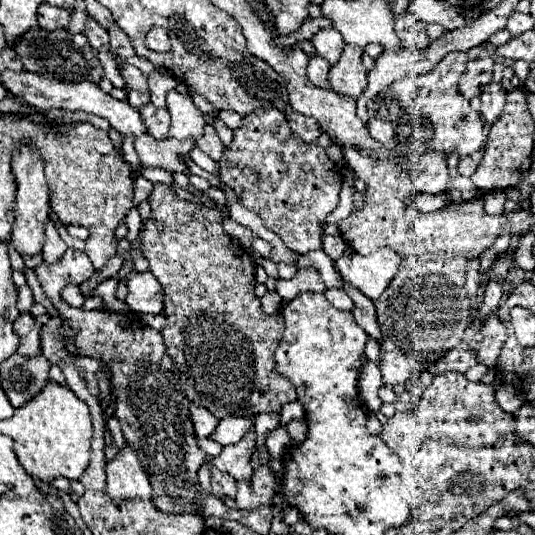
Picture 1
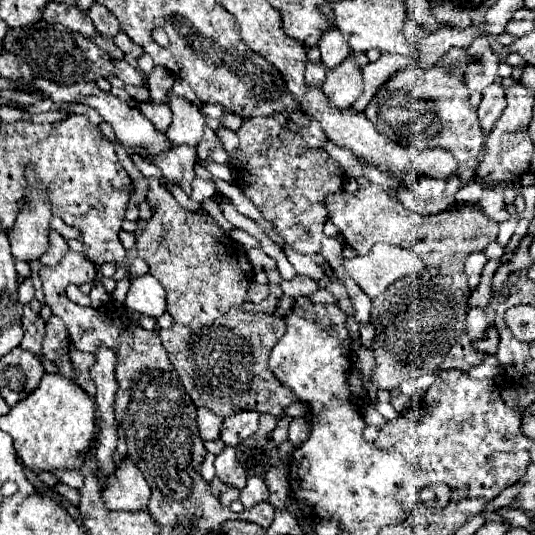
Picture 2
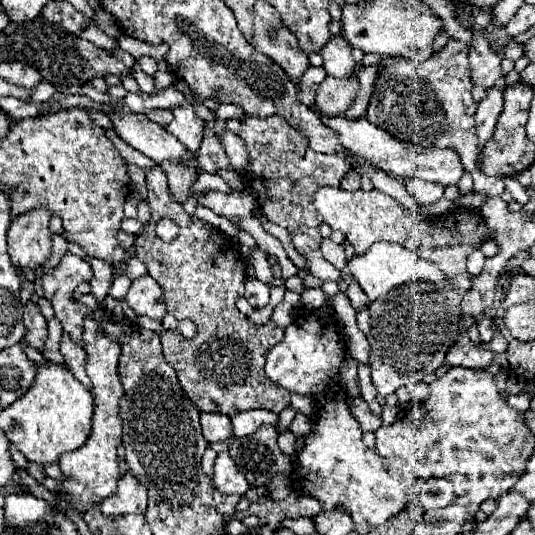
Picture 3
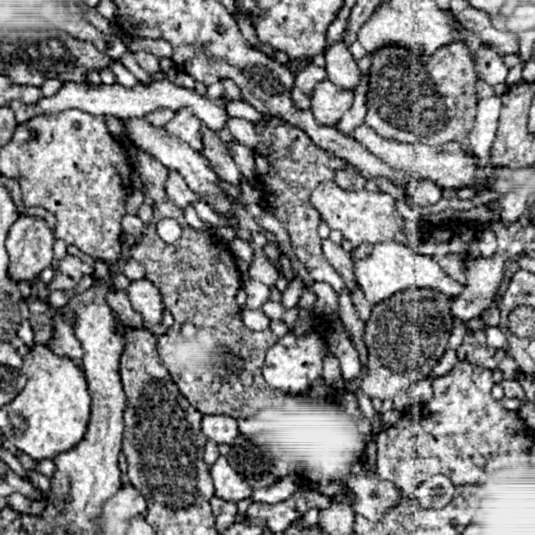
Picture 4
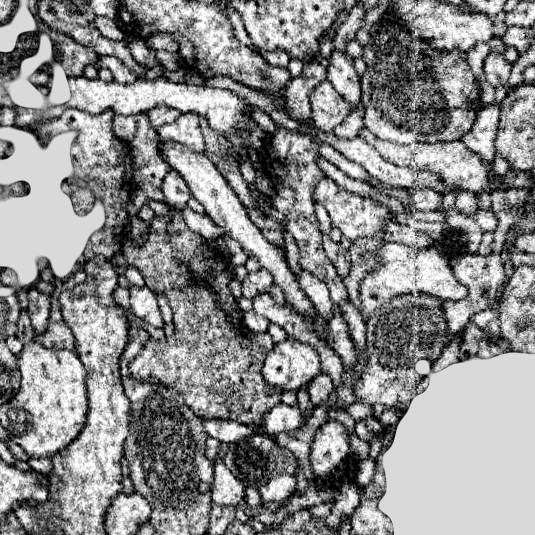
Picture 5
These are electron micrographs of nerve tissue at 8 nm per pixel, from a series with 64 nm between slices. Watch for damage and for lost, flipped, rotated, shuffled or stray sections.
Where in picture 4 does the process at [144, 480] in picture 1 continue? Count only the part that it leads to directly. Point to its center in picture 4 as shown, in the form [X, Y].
[128, 502]

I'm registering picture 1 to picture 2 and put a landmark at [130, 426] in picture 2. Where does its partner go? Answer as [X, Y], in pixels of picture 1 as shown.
[130, 426]

